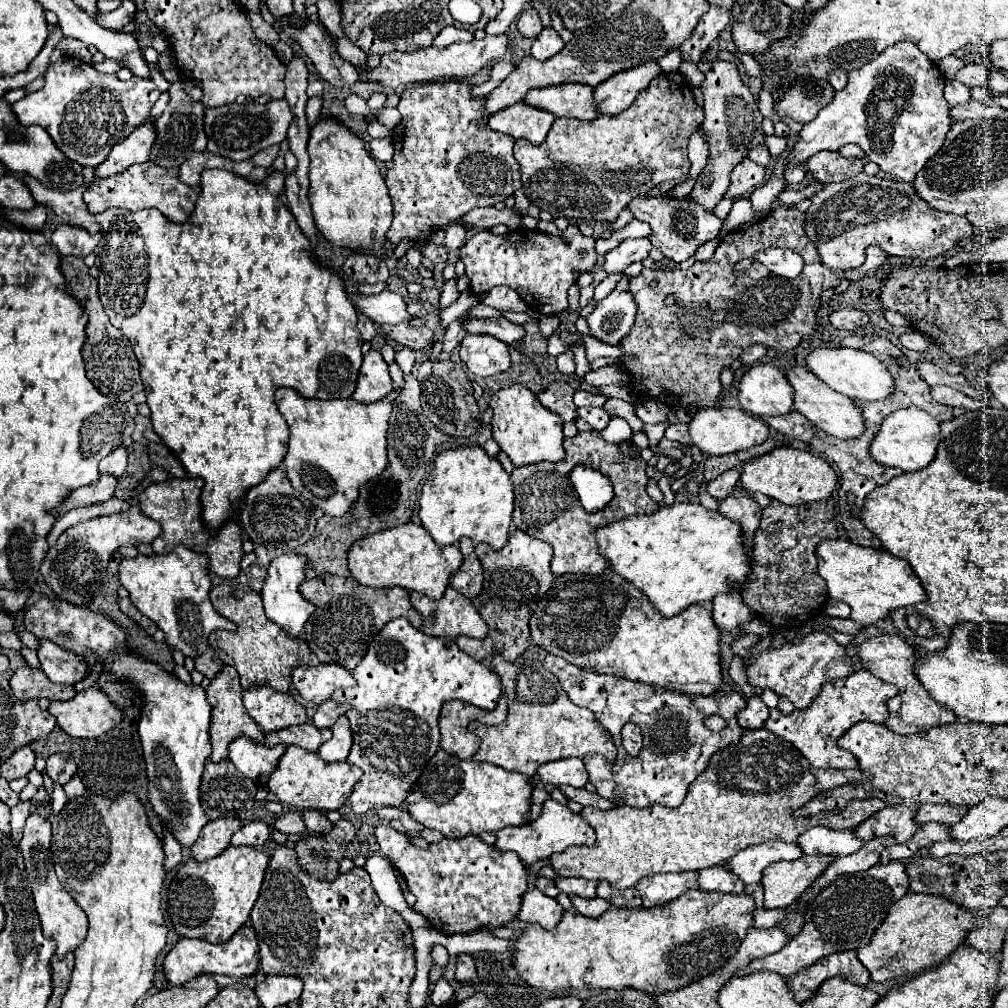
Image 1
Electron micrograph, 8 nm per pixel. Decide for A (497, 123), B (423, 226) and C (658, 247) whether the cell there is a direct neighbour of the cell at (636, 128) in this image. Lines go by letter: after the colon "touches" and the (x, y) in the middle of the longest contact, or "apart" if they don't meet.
A: touches (542, 141)
B: touches (517, 163)
C: touches (633, 198)

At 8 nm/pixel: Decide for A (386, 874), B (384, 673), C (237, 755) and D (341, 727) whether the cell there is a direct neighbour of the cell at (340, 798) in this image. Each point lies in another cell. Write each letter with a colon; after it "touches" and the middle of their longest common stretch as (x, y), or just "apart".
A: apart
B: touches (357, 782)
C: touches (275, 767)
D: touches (329, 761)

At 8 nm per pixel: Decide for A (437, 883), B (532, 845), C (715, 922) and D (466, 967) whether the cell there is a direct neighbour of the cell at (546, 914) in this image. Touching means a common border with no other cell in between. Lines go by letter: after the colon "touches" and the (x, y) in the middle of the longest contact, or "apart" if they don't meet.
A: touches (520, 904)
B: apart
C: touches (544, 927)
D: apart

